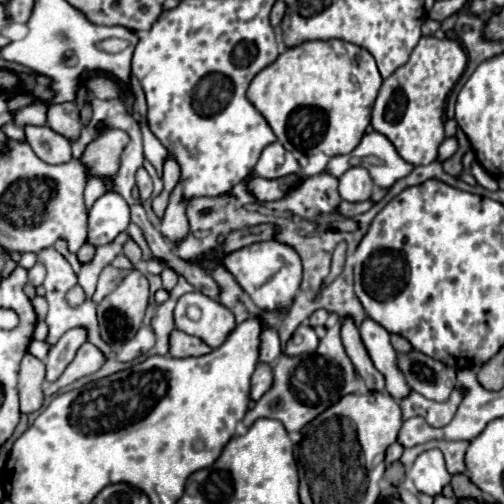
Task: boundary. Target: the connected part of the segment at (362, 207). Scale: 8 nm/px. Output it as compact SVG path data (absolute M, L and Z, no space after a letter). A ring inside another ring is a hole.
M344 200L344 202L340 202L338 210L340 210L344 216L352 218L352 216L358 216L358 214L368 212L372 206L374 206L372 200L364 200L364 202L346 202L346 200Z

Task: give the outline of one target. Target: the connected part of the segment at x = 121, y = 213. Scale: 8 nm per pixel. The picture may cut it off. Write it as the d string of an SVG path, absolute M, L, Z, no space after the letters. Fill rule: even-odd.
M108 192L94 202L88 218L88 242L102 246L112 242L130 224L130 206L118 192Z

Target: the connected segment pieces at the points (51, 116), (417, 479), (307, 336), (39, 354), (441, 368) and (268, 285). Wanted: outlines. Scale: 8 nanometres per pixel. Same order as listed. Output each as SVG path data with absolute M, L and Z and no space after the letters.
M62 102L62 104L50 104L46 112L48 126L62 134L68 140L74 140L80 136L80 114L78 106L74 102Z
M428 450L422 452L412 470L408 472L408 478L414 482L414 488L422 494L436 496L440 490L450 482L450 474L444 466L444 456L440 450Z
M302 324L302 326L296 328L296 332L292 334L292 338L288 340L284 354L286 354L286 356L298 356L298 354L314 352L316 346L318 346L318 336L316 336L316 332L314 332L310 326Z
M32 340L30 346L28 346L28 352L30 352L32 356L36 356L38 360L46 360L48 344L46 344L46 342L38 342L38 340Z
M418 352L398 354L398 368L404 374L410 390L420 392L428 400L444 402L456 386L456 370Z
M276 240L258 242L252 246L240 248L224 258L224 266L236 278L240 288L250 296L252 304L264 312L274 312L274 314L286 312L292 306L294 296L302 282L300 256L294 252L294 248L280 244Z

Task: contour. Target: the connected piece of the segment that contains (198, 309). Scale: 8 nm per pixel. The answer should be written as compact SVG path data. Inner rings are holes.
M200 292L184 294L178 300L174 308L174 322L178 330L198 336L210 348L224 344L228 334L236 328L234 314L220 302Z

